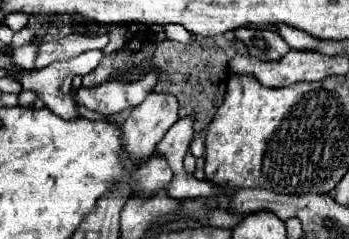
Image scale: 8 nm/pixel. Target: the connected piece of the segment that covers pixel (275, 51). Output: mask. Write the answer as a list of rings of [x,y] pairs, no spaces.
[[[259,28],[259,40],[257,40],[259,46],[257,48],[263,48],[263,36],[265,36],[265,60],[267,62],[285,56],[285,52],[289,50],[289,46],[285,44],[285,40],[277,32],[273,32],[269,28],[265,28],[265,30]]]

